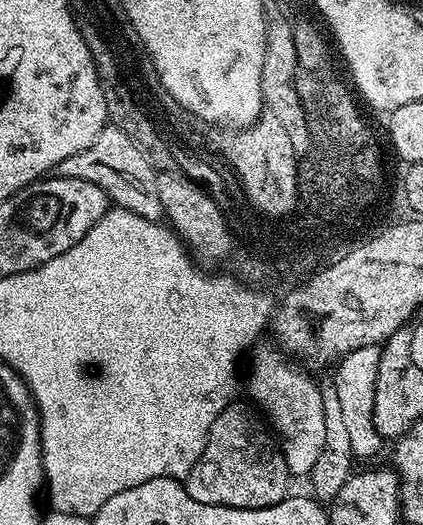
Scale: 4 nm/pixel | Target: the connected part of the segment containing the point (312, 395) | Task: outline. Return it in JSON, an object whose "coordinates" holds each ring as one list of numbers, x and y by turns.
{"coordinates":[[275,346,259,347,251,352,253,355,252,368,248,371,248,395,264,410,263,418,270,424,278,440,289,476,308,477,321,454,322,445,325,444,325,414,322,413,319,382,315,378,312,380,308,376,311,374,297,366,283,350]]}

